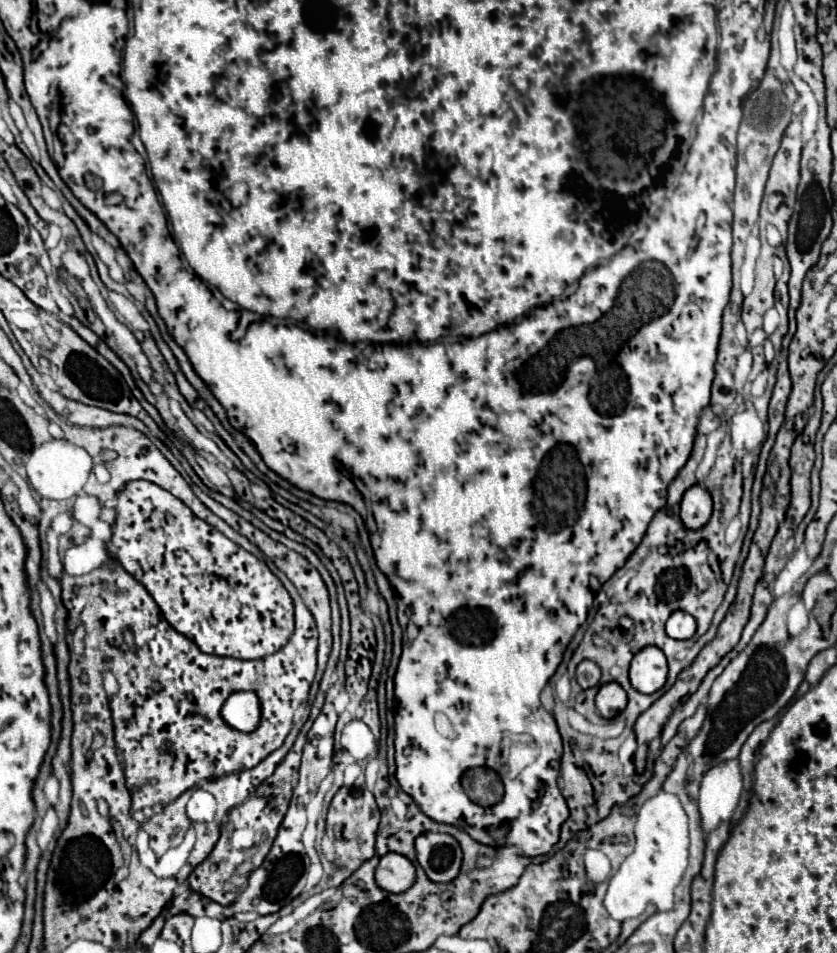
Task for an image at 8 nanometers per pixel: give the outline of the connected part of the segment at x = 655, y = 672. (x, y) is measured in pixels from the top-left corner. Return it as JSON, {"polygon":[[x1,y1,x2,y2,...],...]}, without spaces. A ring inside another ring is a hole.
{"polygon":[[648,646,640,650,630,664,630,682,642,694,652,694,666,684,668,664,662,650]]}

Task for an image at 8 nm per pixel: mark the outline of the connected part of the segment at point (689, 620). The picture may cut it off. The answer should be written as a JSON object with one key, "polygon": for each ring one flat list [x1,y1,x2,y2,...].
{"polygon":[[678,610,666,622,666,634,674,640,688,640,696,634,696,622,690,614]]}

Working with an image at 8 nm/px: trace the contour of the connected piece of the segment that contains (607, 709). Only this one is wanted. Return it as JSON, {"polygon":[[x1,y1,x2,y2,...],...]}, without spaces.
{"polygon":[[616,682,602,684,596,694,596,706,598,706,602,718,606,718,606,720,616,718,626,708,626,702,628,702,626,692]]}

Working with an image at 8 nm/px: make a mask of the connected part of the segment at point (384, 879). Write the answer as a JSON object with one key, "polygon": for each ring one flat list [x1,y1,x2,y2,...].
{"polygon":[[388,852,380,858,380,864,376,868,376,882,386,892,406,892,414,884,416,872,412,862,396,852]]}

